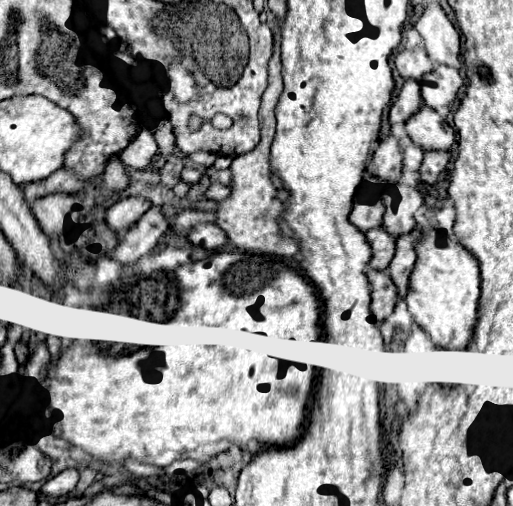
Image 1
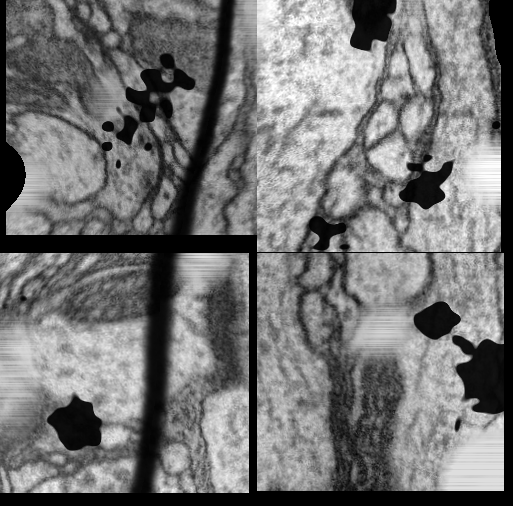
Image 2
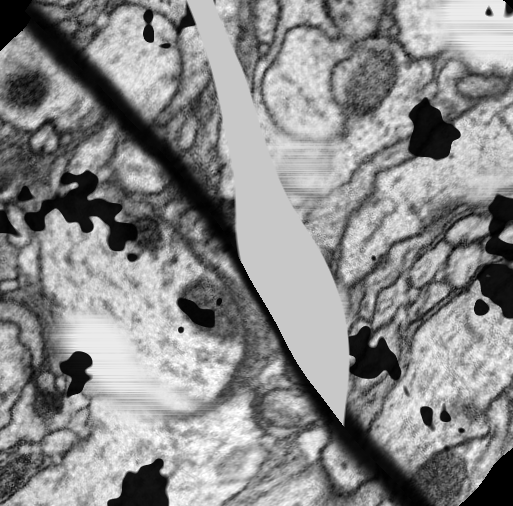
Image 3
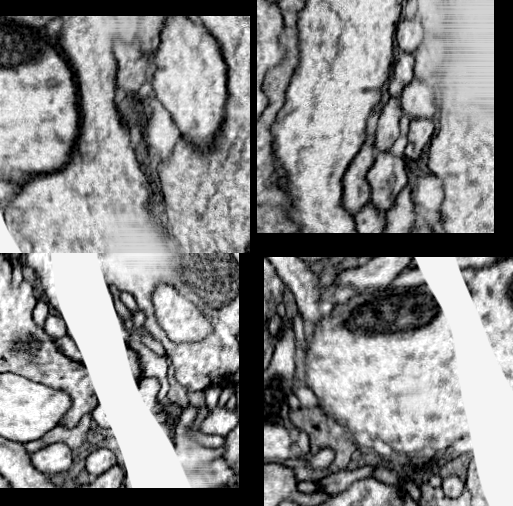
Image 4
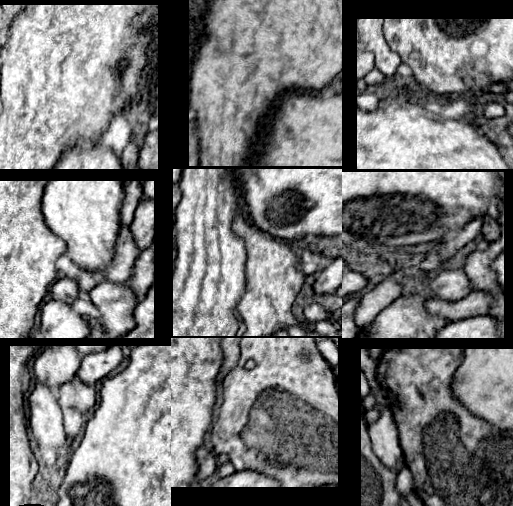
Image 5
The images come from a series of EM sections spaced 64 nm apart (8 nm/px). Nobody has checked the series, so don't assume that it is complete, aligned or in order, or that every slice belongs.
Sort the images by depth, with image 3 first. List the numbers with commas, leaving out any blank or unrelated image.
3, 4, 1, 5, 2

